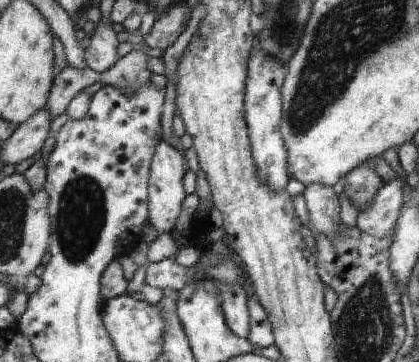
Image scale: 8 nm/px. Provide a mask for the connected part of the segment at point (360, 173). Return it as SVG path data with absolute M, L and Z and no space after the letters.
M368 161L359 163L357 168L352 170L344 178L347 181L344 192L354 203L361 204L361 210L365 208L368 201L371 201L377 191L384 186L380 178Z

